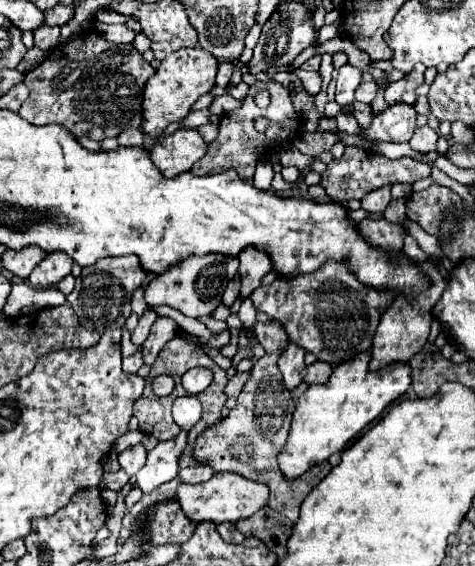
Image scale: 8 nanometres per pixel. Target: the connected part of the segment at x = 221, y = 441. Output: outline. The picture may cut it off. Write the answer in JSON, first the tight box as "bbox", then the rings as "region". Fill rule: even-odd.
{"bbox":[192,321,324,523],"region":[[[270,321],[270,323],[256,323],[254,327],[258,343],[264,347],[266,355],[256,361],[256,365],[250,371],[250,379],[244,385],[238,403],[234,409],[228,411],[228,415],[216,423],[214,427],[208,427],[202,431],[196,439],[196,445],[192,449],[192,457],[200,463],[210,465],[214,471],[230,471],[238,473],[246,479],[266,483],[270,487],[270,499],[268,507],[274,511],[282,513],[288,517],[292,523],[298,521],[300,505],[306,499],[306,495],[322,481],[324,477],[324,465],[316,465],[310,471],[306,471],[298,479],[282,479],[276,455],[286,443],[290,421],[292,421],[292,411],[294,411],[294,399],[290,391],[286,389],[280,369],[276,365],[280,353],[288,345],[288,335],[284,329],[280,329],[280,323]]]}

